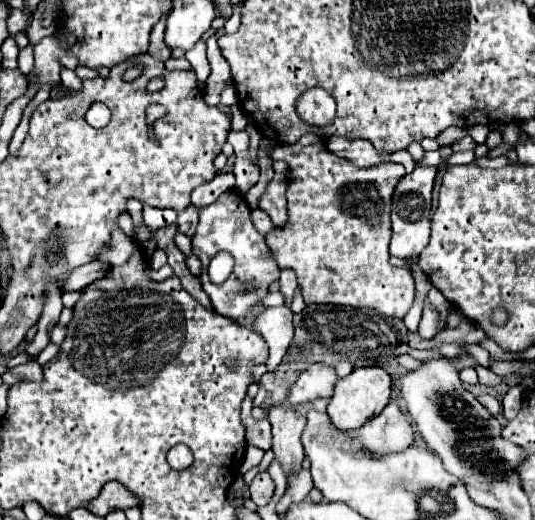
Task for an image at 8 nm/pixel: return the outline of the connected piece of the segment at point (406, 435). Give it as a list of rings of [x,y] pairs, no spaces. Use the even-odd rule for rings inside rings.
[[[396,401],[388,403],[384,411],[372,417],[366,425],[354,431],[356,439],[368,453],[374,455],[388,455],[398,453],[414,441],[414,431],[410,421],[402,415]]]

